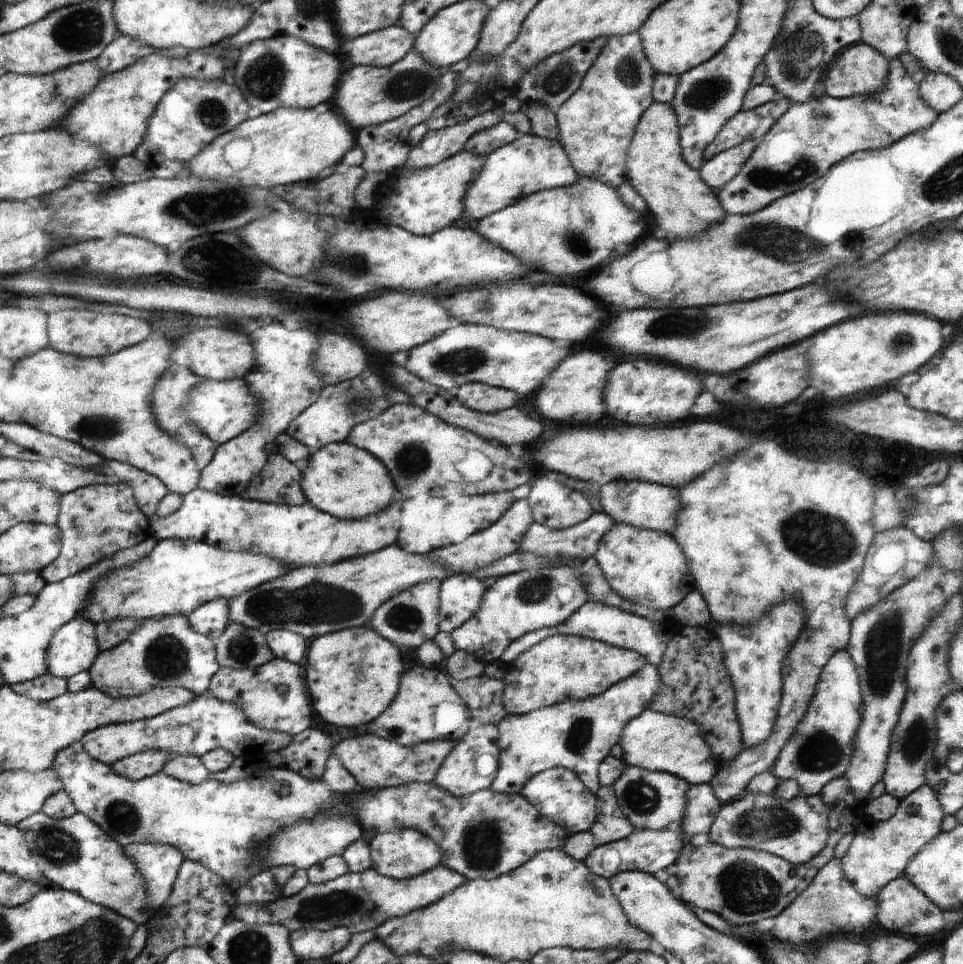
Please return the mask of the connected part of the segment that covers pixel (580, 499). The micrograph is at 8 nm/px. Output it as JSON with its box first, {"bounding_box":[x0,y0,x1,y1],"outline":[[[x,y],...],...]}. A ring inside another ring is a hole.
{"bounding_box":[527,478,592,529],"outline":[[[550,478],[535,480],[527,499],[536,523],[551,529],[574,527],[592,516],[592,508],[582,494]]]}

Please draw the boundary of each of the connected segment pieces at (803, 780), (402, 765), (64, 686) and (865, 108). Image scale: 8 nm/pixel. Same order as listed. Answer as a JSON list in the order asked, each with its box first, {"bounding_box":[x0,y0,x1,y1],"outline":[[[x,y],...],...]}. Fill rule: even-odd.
[{"bounding_box":[770,649,864,797],"outline":[[[847,649],[836,652],[832,656],[827,666],[823,668],[820,675],[818,690],[807,708],[807,714],[800,720],[796,732],[792,735],[790,742],[780,751],[779,758],[775,760],[774,766],[770,771],[774,776],[778,776],[782,781],[796,780],[802,794],[806,797],[810,795],[821,795],[823,789],[836,777],[843,777],[848,770],[848,764],[852,760],[852,752],[856,744],[856,732],[859,731],[860,723],[863,722],[864,700],[862,686],[859,682],[858,669],[855,661]]]},{"bounding_box":[336,734,458,790],"outline":[[[371,734],[352,736],[336,744],[336,758],[346,767],[346,770],[356,779],[359,788],[363,790],[379,790],[404,786],[415,781],[432,783],[436,771],[443,766],[447,756],[455,750],[458,740],[428,740],[416,747],[406,747],[389,741],[383,737]]]},{"bounding_box":[13,673,70,701],"outline":[[[48,673],[38,680],[31,680],[13,685],[16,692],[22,696],[29,696],[32,700],[51,701],[70,691],[69,679]]]},{"bounding_box":[718,59,937,215],"outline":[[[892,59],[886,88],[872,96],[836,98],[823,92],[820,100],[791,105],[758,142],[739,174],[718,190],[720,204],[731,215],[762,211],[780,197],[822,178],[835,164],[854,152],[890,147],[904,136],[930,127],[937,116],[920,96],[920,85],[912,80],[903,61]]]}]

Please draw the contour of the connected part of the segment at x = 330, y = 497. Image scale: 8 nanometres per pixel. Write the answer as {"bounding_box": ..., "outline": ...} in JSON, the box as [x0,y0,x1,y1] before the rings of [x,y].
{"bounding_box":[302,442,397,520],"outline":[[[332,442],[312,452],[302,469],[307,500],[322,512],[344,520],[362,520],[390,507],[397,488],[383,462],[352,443]]]}

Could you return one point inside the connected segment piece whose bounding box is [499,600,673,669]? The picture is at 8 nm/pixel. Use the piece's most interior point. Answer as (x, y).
(603, 622)

